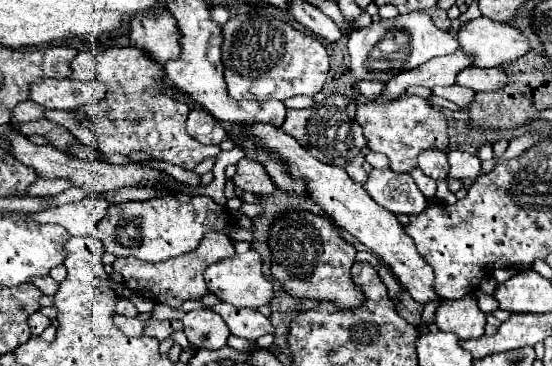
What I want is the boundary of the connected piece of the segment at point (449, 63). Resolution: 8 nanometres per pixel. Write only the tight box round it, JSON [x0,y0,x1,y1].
[380,50,470,102]

